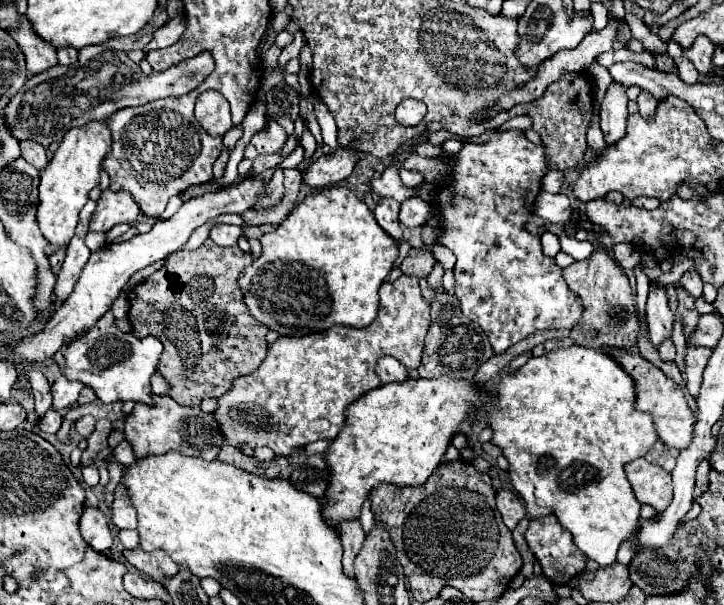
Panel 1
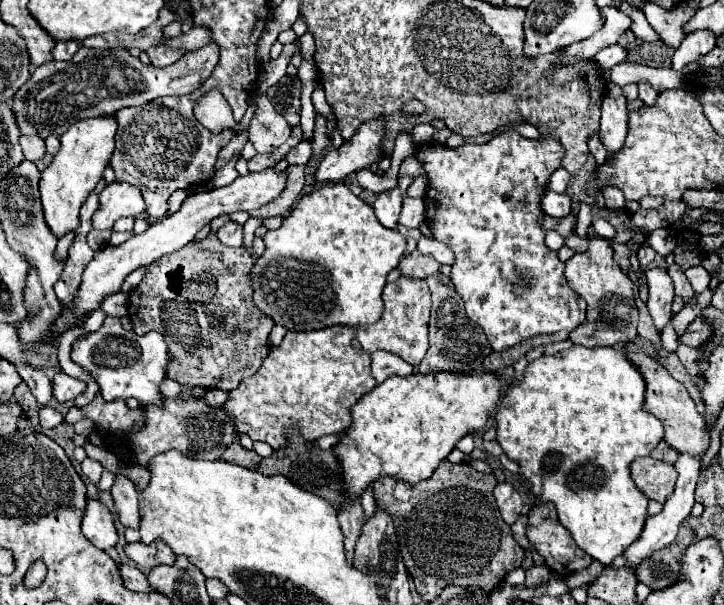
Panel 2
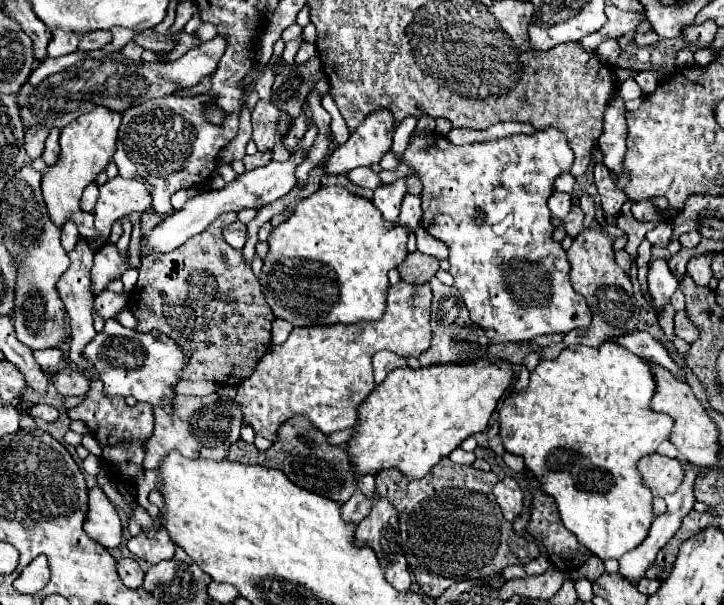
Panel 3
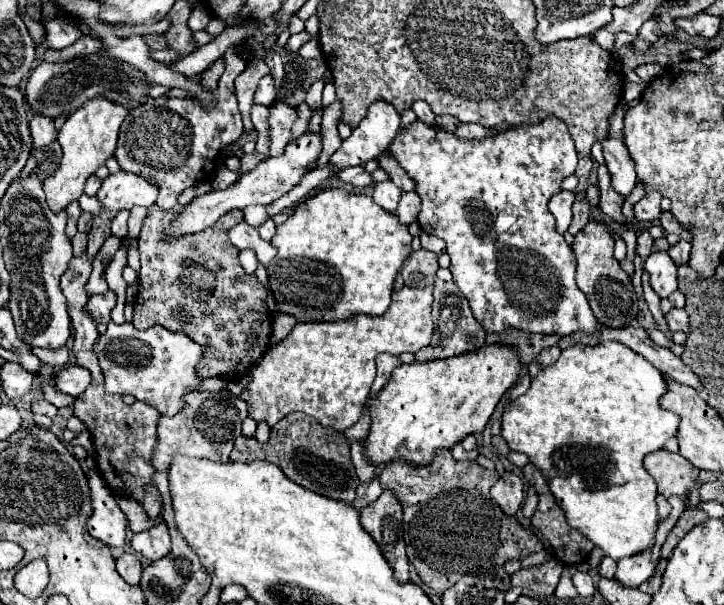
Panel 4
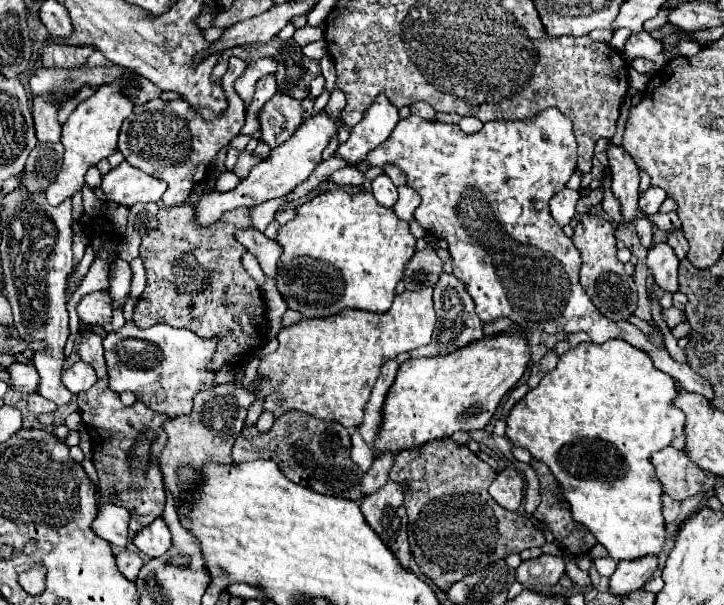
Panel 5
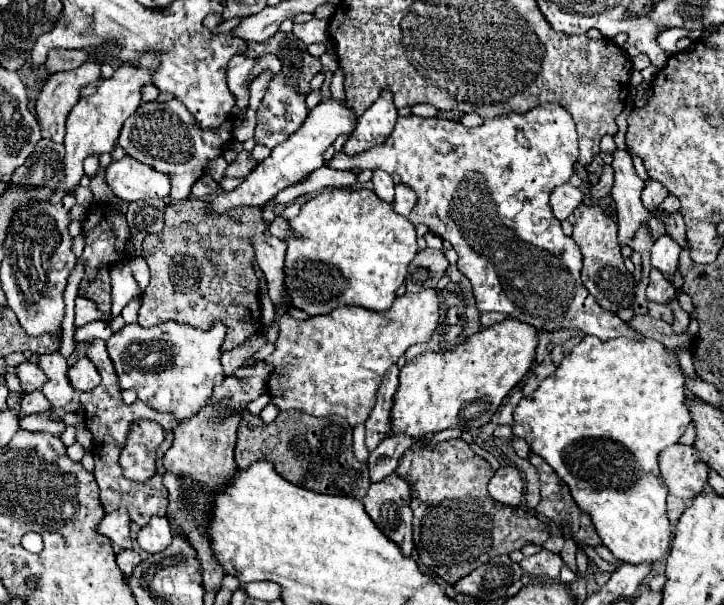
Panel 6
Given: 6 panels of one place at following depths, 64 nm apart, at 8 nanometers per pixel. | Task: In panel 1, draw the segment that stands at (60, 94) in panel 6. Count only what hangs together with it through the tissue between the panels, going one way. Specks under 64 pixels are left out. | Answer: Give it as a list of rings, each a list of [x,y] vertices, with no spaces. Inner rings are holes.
[[[26,140],[26,142],[20,142],[20,150],[22,150],[22,158],[30,164],[34,164],[36,170],[42,170],[46,164],[48,164],[48,156],[46,156],[46,150],[32,142],[32,140]]]

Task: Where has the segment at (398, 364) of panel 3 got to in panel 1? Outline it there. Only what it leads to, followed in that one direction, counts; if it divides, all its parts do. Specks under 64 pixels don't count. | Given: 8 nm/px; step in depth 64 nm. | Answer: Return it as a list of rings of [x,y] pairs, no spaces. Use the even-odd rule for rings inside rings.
[[[384,356],[378,360],[376,366],[376,374],[380,376],[382,384],[390,384],[390,382],[404,382],[406,380],[406,368],[404,364],[400,364],[398,360]]]

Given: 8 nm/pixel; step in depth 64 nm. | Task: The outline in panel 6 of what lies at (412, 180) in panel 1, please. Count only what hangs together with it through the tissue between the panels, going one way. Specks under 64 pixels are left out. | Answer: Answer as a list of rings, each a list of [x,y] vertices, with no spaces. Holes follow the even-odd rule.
[[[376,170],[374,172],[374,178],[372,178],[372,184],[374,184],[374,194],[384,200],[384,202],[394,202],[394,182],[390,178],[388,172],[380,172]]]

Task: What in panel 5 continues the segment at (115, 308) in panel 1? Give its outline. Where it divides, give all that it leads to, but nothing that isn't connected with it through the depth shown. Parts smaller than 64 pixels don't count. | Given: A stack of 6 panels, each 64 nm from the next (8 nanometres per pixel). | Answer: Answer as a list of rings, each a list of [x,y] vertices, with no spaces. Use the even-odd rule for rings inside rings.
[[[94,292],[80,300],[78,318],[84,324],[108,324],[112,320],[112,296],[110,292]]]

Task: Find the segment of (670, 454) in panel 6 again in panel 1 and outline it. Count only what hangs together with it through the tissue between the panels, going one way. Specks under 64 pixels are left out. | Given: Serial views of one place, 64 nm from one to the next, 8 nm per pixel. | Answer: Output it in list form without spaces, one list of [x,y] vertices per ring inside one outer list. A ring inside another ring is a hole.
[[[638,458],[630,464],[626,464],[624,472],[626,472],[626,478],[632,484],[634,496],[636,496],[636,500],[640,500],[640,504],[648,504],[656,512],[664,512],[664,508],[668,508],[668,504],[672,502],[670,472],[646,462],[644,458]]]

